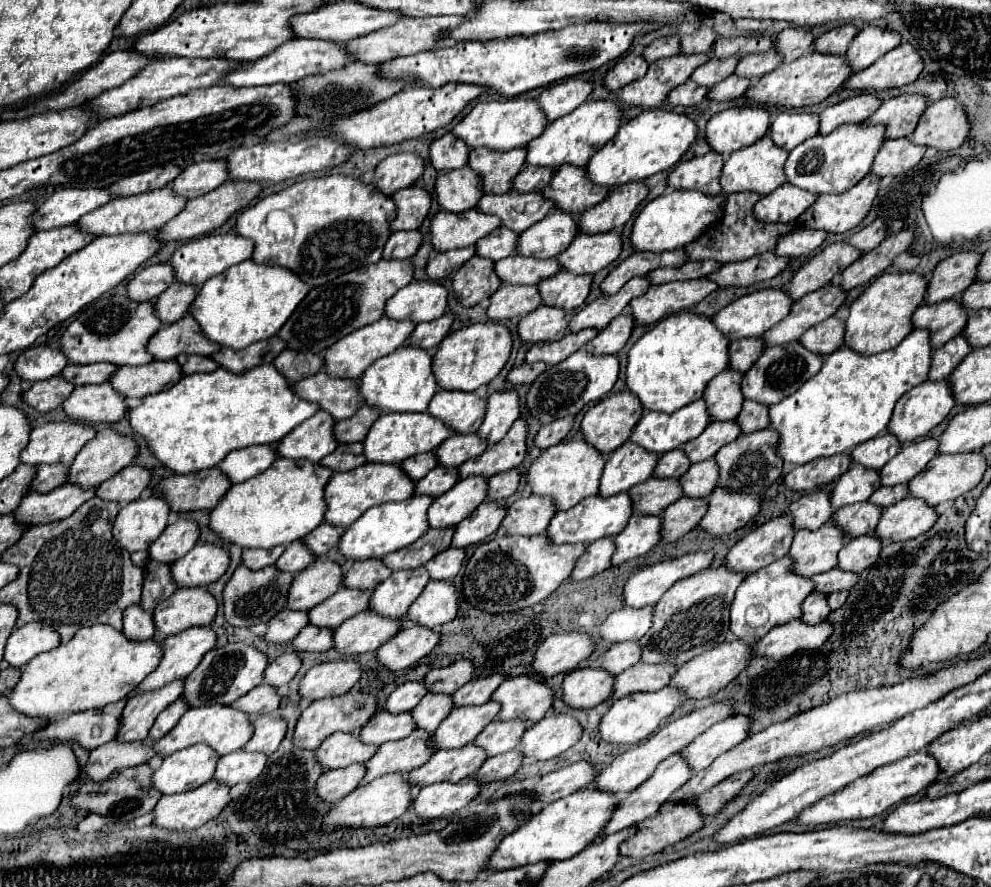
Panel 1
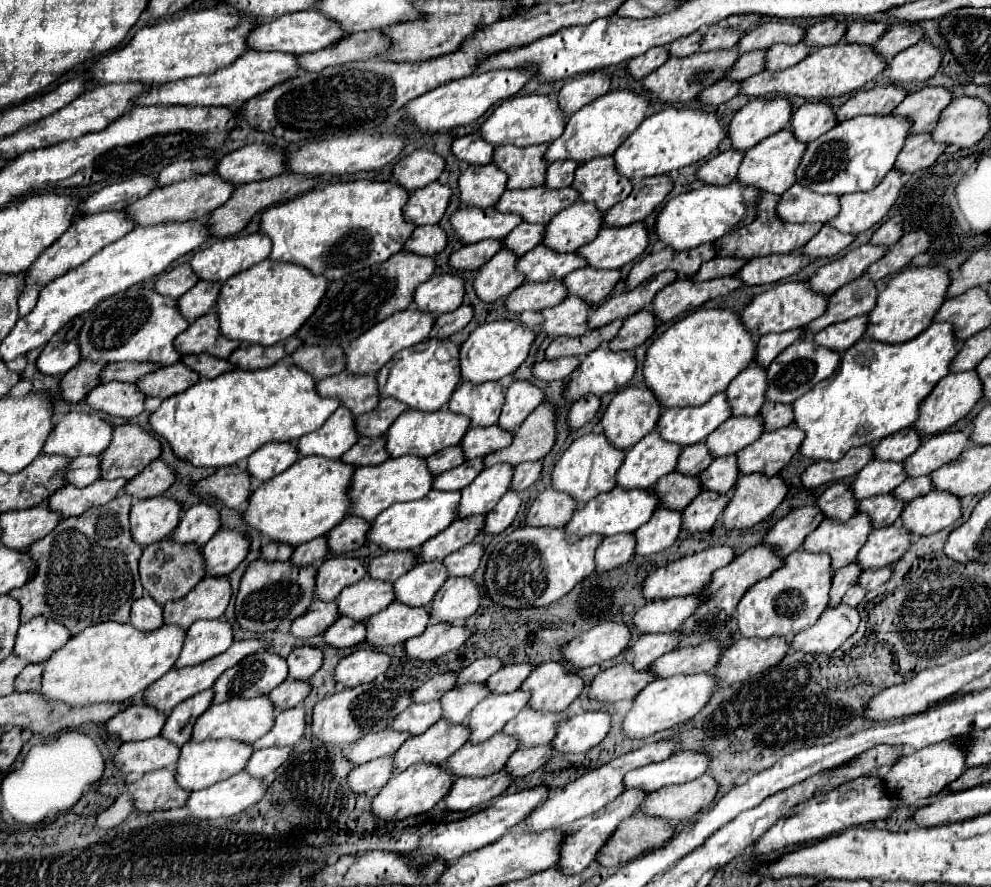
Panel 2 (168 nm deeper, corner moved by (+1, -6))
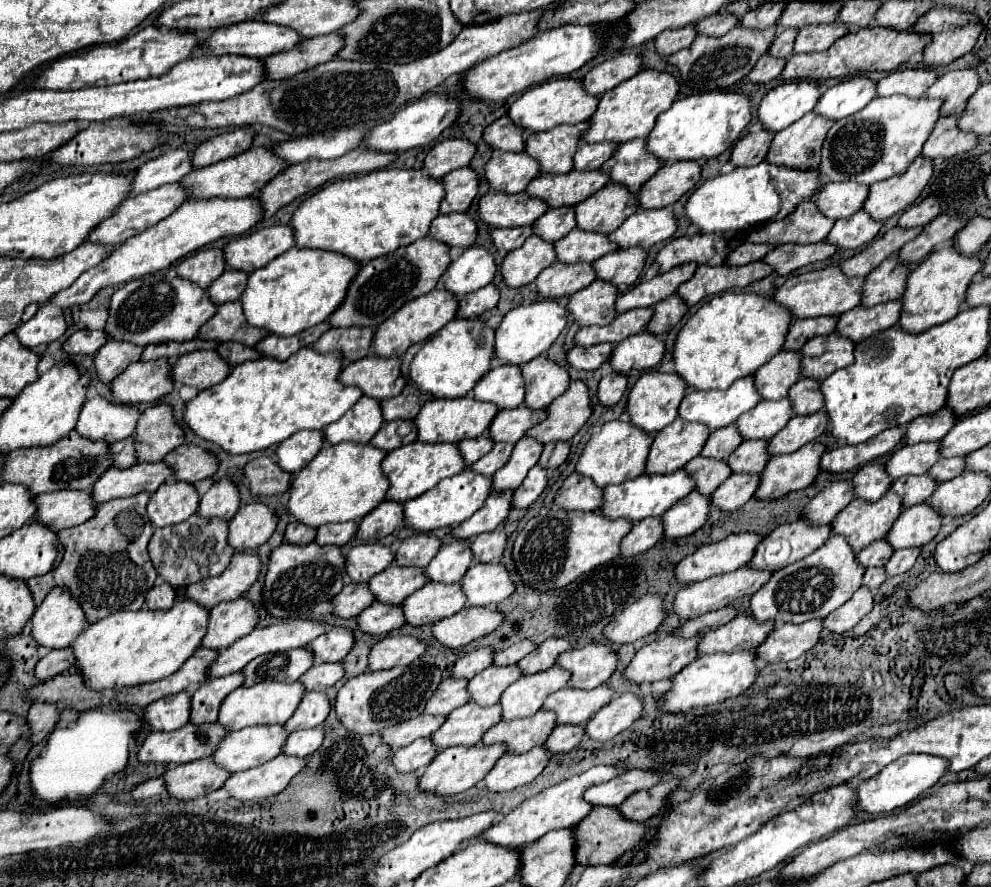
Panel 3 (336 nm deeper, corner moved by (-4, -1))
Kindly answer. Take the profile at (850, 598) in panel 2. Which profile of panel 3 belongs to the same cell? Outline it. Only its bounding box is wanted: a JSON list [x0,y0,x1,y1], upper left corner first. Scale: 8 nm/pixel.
[862,568,886,592]

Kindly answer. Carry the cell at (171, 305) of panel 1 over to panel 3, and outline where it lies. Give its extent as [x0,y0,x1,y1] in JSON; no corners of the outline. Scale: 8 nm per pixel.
[208,268,248,306]

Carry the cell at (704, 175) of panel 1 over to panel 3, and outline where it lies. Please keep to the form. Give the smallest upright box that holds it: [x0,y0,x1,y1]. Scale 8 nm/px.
[730,132,772,168]

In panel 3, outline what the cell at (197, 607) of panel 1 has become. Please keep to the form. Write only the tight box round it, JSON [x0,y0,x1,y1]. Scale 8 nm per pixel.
[180,552,260,610]

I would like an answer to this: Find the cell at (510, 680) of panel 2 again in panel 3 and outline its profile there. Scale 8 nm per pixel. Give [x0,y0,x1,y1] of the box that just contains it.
[516,638,572,676]

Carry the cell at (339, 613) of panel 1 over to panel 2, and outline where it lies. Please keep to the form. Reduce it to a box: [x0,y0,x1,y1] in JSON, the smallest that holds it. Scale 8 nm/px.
[337,579,395,621]

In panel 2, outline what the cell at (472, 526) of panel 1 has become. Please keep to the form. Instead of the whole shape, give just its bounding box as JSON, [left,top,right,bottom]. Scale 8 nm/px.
[483,489,521,535]

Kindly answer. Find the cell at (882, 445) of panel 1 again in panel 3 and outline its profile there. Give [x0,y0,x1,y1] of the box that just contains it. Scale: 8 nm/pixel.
[904,408,956,444]

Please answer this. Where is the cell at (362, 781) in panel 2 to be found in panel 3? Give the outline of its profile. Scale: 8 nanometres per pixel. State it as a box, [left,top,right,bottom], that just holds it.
[390,738,436,774]

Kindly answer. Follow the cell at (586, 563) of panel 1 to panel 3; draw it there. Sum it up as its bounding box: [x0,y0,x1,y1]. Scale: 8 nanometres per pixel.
[620,518,662,558]

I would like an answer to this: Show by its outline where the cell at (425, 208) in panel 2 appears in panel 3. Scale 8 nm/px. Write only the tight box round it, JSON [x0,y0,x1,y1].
[440,168,478,214]

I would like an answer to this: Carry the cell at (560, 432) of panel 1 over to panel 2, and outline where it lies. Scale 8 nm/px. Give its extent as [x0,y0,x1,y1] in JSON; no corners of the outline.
[569,397,601,429]

